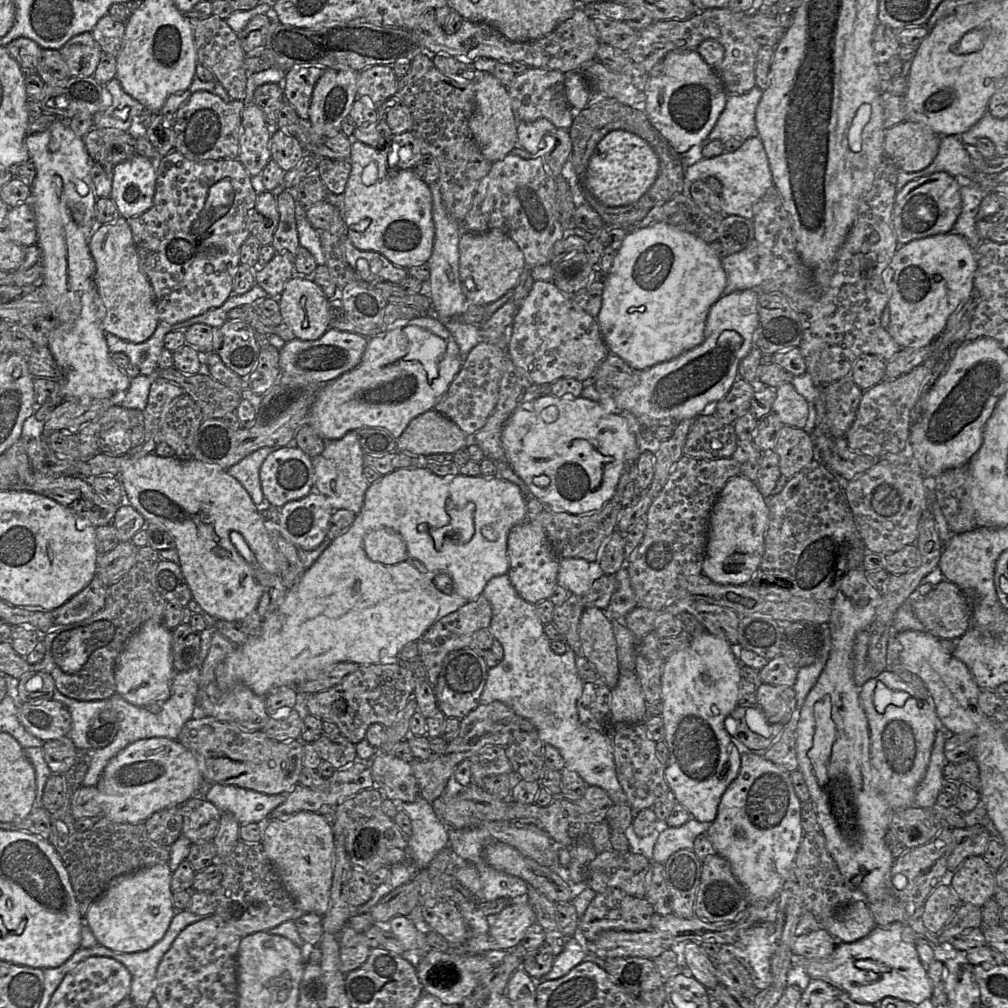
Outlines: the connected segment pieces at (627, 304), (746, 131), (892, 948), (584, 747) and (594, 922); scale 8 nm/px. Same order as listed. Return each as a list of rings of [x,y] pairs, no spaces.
[[[656,223],[635,232],[628,232],[622,246],[617,251],[610,270],[606,274],[605,287],[601,294],[601,308],[596,318],[609,353],[622,358],[635,371],[643,371],[658,363],[674,359],[683,352],[695,348],[704,341],[709,310],[722,296],[726,284],[727,276],[722,266],[721,258],[710,249],[709,244],[697,236],[666,223]]]
[[[755,85],[745,94],[728,95],[725,108],[707,141],[720,140],[723,142],[732,136],[743,140],[758,137],[755,114],[763,92]]]
[[[893,923],[887,927],[876,926],[866,937],[855,942],[837,942],[833,953],[823,959],[797,958],[791,955],[791,962],[798,964],[811,978],[823,979],[840,989],[856,1002],[876,1004],[886,997],[894,997],[914,1005],[921,1004],[932,996],[932,983],[927,967],[922,964],[913,943],[910,925]]]
[[[508,574],[495,576],[491,578],[486,583],[482,595],[489,601],[491,605],[491,610],[492,610],[491,621],[487,629],[492,634],[494,639],[497,640],[501,644],[503,648],[504,656],[498,665],[496,665],[493,668],[488,668],[486,684],[480,696],[480,704],[490,704],[494,701],[500,701],[506,704],[507,706],[509,706],[518,716],[524,719],[528,719],[534,725],[536,731],[538,732],[539,738],[543,741],[544,744],[552,745],[558,750],[558,752],[560,753],[560,755],[562,756],[565,762],[566,768],[578,773],[578,775],[584,780],[584,782],[588,786],[598,786],[602,788],[609,795],[613,803],[627,803],[627,796],[623,788],[621,787],[616,775],[612,737],[604,733],[601,733],[596,729],[591,729],[591,728],[586,727],[580,722],[578,718],[577,700],[582,694],[584,681],[582,681],[582,679],[578,675],[578,671],[577,671],[576,663],[575,663],[576,655],[573,652],[573,650],[568,648],[566,652],[562,655],[558,655],[552,651],[550,647],[551,640],[548,639],[547,635],[545,634],[543,630],[544,625],[541,623],[541,621],[539,620],[536,614],[535,605],[526,602],[519,596],[515,588],[512,586]]]
[[[616,888],[608,889],[596,894],[579,920],[578,929],[588,942],[596,940],[607,930],[631,932],[651,930],[650,921],[654,913],[651,903],[645,897],[635,897]]]

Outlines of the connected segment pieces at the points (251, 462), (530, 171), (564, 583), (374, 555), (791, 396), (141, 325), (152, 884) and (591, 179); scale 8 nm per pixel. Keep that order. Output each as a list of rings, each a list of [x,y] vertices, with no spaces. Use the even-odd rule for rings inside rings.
[[[280,447],[258,449],[226,470],[244,487],[256,506],[262,506],[265,503],[259,477],[260,467],[266,457],[276,448]]]
[[[509,153],[503,159],[493,162],[488,174],[480,181],[472,206],[464,220],[464,230],[484,233],[501,230],[510,236],[522,251],[527,267],[551,263],[551,250],[558,240],[565,236],[565,230],[558,221],[556,206],[556,179],[543,164],[541,157],[525,160]]]
[[[581,558],[560,559],[557,584],[571,594],[583,597],[595,578],[602,575],[597,563],[589,563]]]
[[[389,528],[369,532],[364,538],[364,551],[374,562],[398,564],[407,559],[407,545],[402,536]]]
[[[784,383],[775,390],[775,400],[772,404],[774,412],[785,426],[802,429],[808,418],[808,403],[790,383]]]
[[[120,216],[112,223],[97,225],[90,236],[89,248],[95,261],[95,283],[106,310],[105,332],[131,343],[145,342],[160,320],[155,292],[141,267],[129,221]]]
[[[168,863],[155,864],[116,877],[89,906],[84,923],[103,947],[118,953],[148,950],[164,937],[176,913],[171,877]]]
[[[613,130],[593,151],[583,186],[605,206],[627,206],[636,203],[654,184],[659,166],[659,158],[647,141],[624,130]]]

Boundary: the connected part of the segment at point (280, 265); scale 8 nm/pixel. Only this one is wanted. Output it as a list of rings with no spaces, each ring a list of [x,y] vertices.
[[[279,252],[264,267],[255,269],[255,281],[269,297],[282,293],[285,284],[294,276],[294,256],[290,252]]]

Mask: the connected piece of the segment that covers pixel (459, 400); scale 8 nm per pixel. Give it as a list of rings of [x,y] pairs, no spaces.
[[[480,341],[463,359],[459,373],[433,410],[446,416],[468,437],[472,437],[484,426],[496,406],[505,353],[506,348],[497,342]]]

